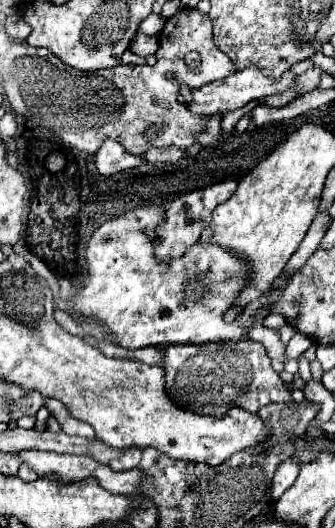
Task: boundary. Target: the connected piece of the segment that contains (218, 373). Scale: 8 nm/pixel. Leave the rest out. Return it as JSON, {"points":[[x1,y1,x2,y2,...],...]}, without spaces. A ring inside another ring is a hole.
{"points":[[252,339,240,341,214,341,202,345,170,345,162,349,166,393,182,409,198,415,222,419,230,407,246,393,246,409,256,413,270,403,292,401,292,389,272,369,270,357,262,343]]}

